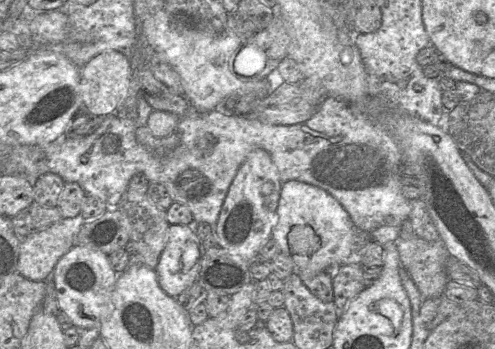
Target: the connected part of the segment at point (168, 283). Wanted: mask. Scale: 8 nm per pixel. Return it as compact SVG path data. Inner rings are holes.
M169 225L167 241L155 267L155 273L161 289L175 298L197 282L203 255L203 243L189 225Z

